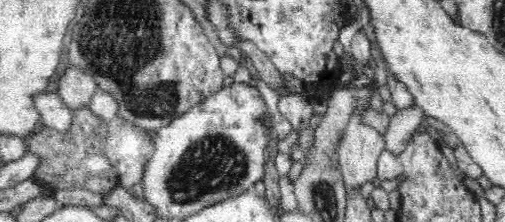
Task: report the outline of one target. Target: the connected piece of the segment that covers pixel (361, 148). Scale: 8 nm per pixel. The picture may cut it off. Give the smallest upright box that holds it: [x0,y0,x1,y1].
[339,100,385,188]

